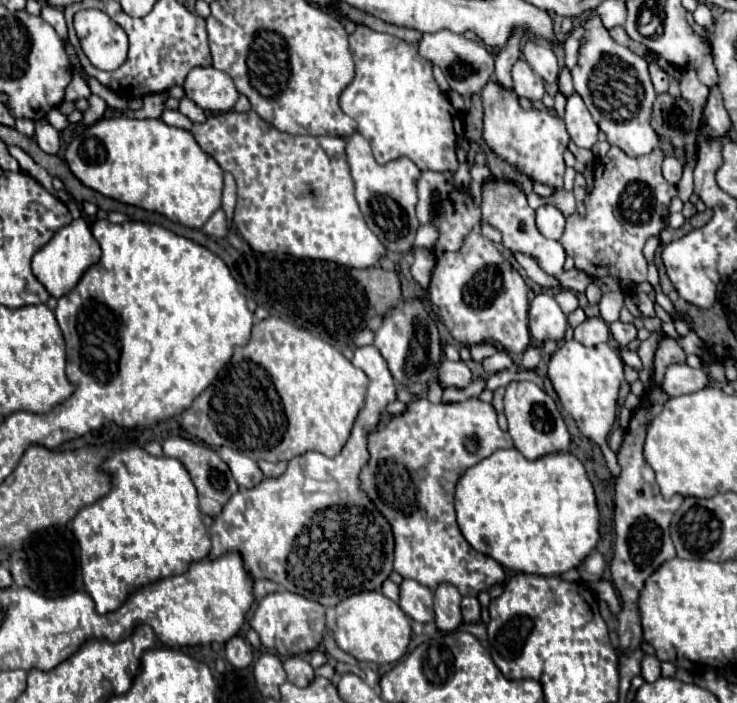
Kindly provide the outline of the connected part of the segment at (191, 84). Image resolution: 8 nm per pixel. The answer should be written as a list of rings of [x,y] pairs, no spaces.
[[[213,66],[193,68],[183,82],[183,90],[189,100],[207,112],[229,112],[239,98],[229,74]]]

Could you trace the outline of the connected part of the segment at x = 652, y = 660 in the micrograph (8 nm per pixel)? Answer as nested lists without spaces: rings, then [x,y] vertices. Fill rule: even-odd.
[[[645,656],[641,660],[641,676],[645,678],[645,682],[655,682],[661,676],[661,664],[655,656]]]

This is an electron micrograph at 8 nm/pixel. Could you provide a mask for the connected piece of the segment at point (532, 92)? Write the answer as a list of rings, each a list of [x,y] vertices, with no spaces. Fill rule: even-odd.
[[[517,60],[513,64],[513,88],[519,98],[529,98],[531,102],[539,102],[545,94],[543,80],[531,70],[525,60]]]

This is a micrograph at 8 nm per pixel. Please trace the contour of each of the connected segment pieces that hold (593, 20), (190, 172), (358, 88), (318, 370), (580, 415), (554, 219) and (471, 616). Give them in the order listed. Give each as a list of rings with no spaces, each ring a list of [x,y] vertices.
[[[591,12],[583,22],[579,58],[571,74],[575,92],[583,98],[599,130],[607,134],[611,146],[619,146],[629,156],[643,156],[659,146],[659,136],[651,128],[651,112],[657,94],[649,78],[647,62],[629,48],[613,42],[595,12]]]
[[[101,118],[69,142],[65,160],[85,186],[103,196],[159,212],[189,228],[201,228],[221,206],[223,170],[215,158],[197,146],[189,130],[169,126],[161,118]]]
[[[367,26],[355,28],[349,36],[349,46],[357,74],[343,90],[339,104],[357,122],[357,130],[371,144],[375,160],[387,164],[405,156],[419,170],[455,174],[459,168],[455,154],[457,136],[449,114],[449,98],[433,78],[433,64],[413,44]]]
[[[269,316],[269,318],[265,318],[265,320],[253,324],[253,332],[251,332],[249,344],[247,344],[247,346],[241,346],[241,348],[235,348],[235,354],[233,354],[233,358],[229,360],[229,364],[219,372],[219,376],[215,378],[215,382],[213,382],[211,386],[207,386],[207,388],[195,398],[195,402],[191,404],[191,408],[187,408],[185,412],[179,414],[179,422],[181,422],[181,428],[183,428],[185,432],[189,432],[191,436],[203,440],[207,446],[211,446],[211,448],[215,448],[215,450],[221,448],[221,446],[229,446],[229,448],[233,448],[233,450],[237,450],[237,452],[241,452],[241,454],[253,458],[253,460],[261,460],[261,458],[263,458],[263,460],[269,460],[269,462],[291,460],[291,458],[301,456],[301,454],[305,454],[305,452],[309,452],[309,450],[319,452],[319,454],[331,458],[331,456],[337,456],[337,454],[341,452],[341,448],[345,446],[345,442],[347,442],[347,438],[349,438],[349,432],[351,432],[351,428],[353,428],[353,422],[355,422],[359,410],[361,410],[363,404],[365,404],[367,382],[369,382],[369,380],[367,380],[365,372],[359,370],[359,368],[355,368],[335,346],[327,344],[325,340],[313,336],[311,332],[307,332],[307,330],[303,330],[303,328],[297,328],[297,326],[293,326],[293,324],[285,322],[285,320],[281,320],[279,316]]]
[[[565,340],[549,360],[549,380],[577,428],[589,440],[599,444],[612,476],[619,475],[621,469],[616,453],[607,444],[607,434],[617,418],[617,394],[623,382],[623,360],[619,350],[611,348],[609,344],[587,348],[575,340]]]
[[[551,204],[539,206],[535,212],[535,222],[537,222],[537,230],[551,240],[559,240],[565,228],[565,216]]]
[[[463,598],[463,604],[461,604],[461,610],[463,610],[463,620],[465,622],[479,622],[481,620],[481,604],[477,598]]]

